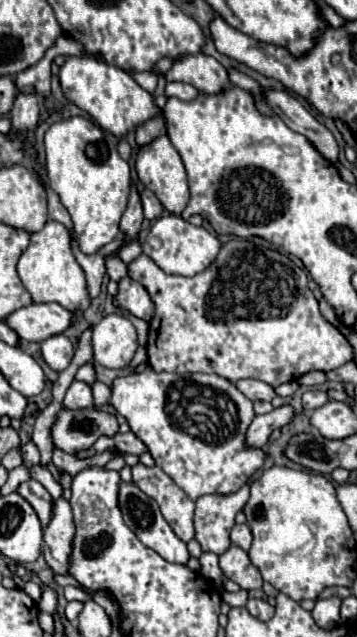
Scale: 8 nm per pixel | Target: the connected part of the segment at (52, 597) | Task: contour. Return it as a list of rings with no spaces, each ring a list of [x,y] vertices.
[[[43,586],[42,587],[42,597],[38,608],[40,611],[53,614],[57,608],[58,600],[57,594],[54,589]]]

